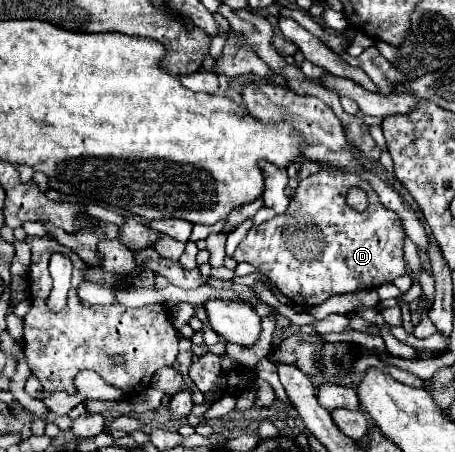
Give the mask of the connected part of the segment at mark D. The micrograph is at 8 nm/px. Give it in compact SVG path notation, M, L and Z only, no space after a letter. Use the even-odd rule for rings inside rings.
M322 168L320 172L302 180L284 214L274 216L260 226L252 226L246 238L238 244L234 260L258 266L260 272L270 278L282 294L286 294L294 304L306 308L318 306L334 294L356 294L360 290L370 290L380 284L392 282L394 278L406 274L404 232L398 214L378 202L378 196L376 192L372 192L368 182L332 168ZM354 186L362 188L368 194L368 208L364 212L356 212L346 202L346 194Z

